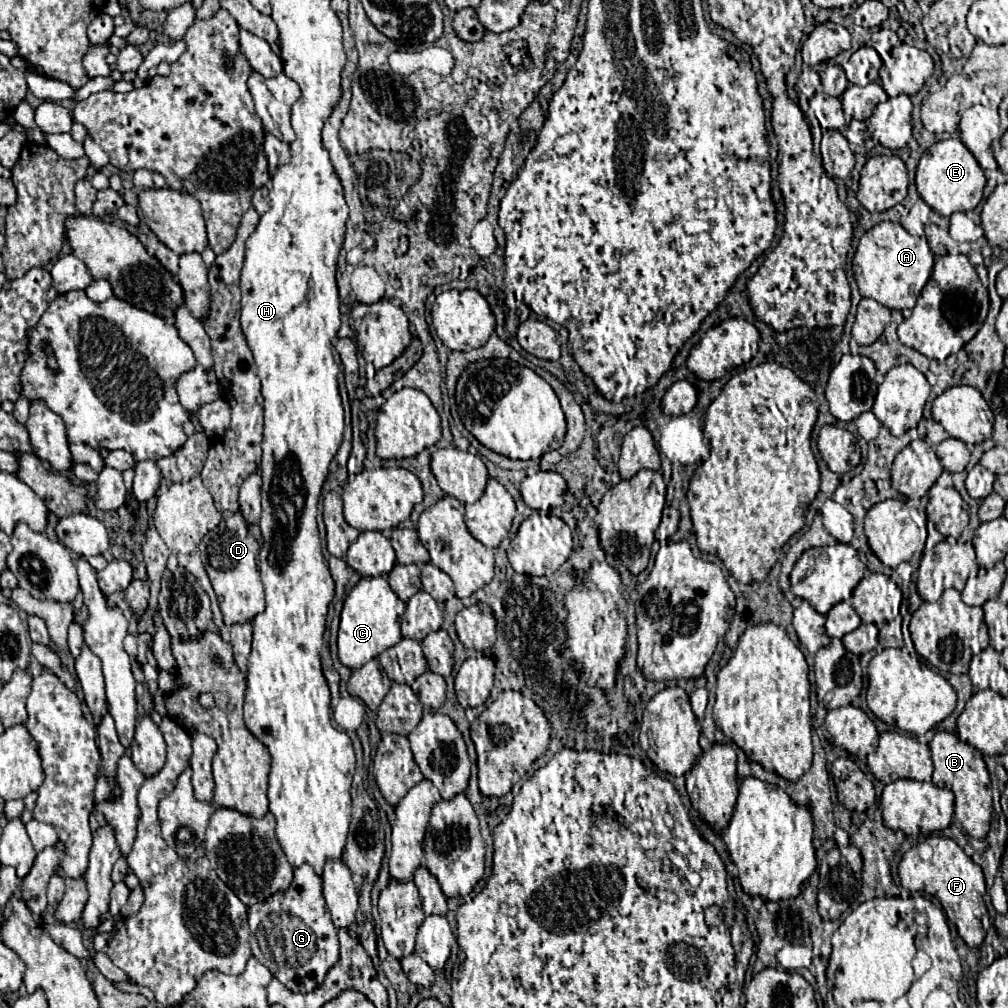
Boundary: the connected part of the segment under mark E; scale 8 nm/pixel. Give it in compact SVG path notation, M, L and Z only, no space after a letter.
M948 138L932 144L918 162L916 188L920 192L920 198L940 216L952 216L958 210L974 210L982 200L984 186L984 170L980 168L974 154L958 138Z

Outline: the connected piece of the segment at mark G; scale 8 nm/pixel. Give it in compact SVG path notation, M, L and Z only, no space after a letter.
M302 864L294 870L294 880L286 892L276 892L266 902L250 906L248 924L254 958L290 992L312 992L312 988L324 982L328 968L340 960L338 930L322 898L322 880L310 864Z

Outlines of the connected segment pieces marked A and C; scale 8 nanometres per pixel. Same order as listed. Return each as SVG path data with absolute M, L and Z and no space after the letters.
M882 222L868 230L860 238L856 256L852 260L852 270L860 294L874 298L890 310L906 310L916 304L922 288L932 276L932 266L934 254L926 238L912 236L906 228L894 222Z
M364 576L344 600L342 616L340 616L340 630L338 630L338 658L340 662L350 668L362 668L366 662L374 660L380 652L388 650L390 646L402 640L400 634L400 618L406 610L406 604L392 592L386 578L382 576Z

